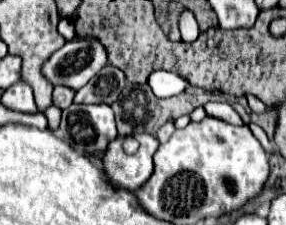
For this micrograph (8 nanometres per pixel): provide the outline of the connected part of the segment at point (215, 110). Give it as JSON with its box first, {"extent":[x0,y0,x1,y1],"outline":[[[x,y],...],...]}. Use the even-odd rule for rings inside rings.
{"extent":[204,103,242,125],"outline":[[[208,103],[208,105],[204,105],[204,109],[206,109],[206,115],[210,115],[210,117],[222,119],[222,121],[232,123],[232,125],[242,125],[240,115],[228,103]]]}

